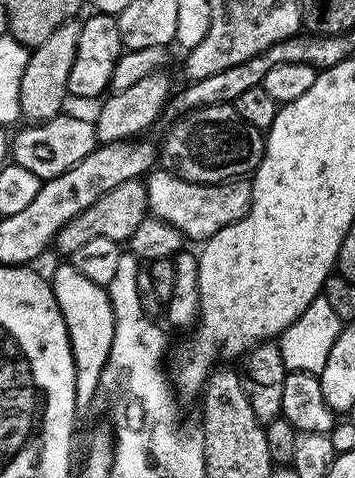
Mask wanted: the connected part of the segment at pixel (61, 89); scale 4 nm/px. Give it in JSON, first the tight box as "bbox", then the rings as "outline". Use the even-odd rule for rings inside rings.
{"bbox":[19,20,81,123],"outline":[[[70,20],[55,28],[55,32],[51,32],[43,44],[32,47],[27,68],[23,68],[23,80],[19,84],[19,108],[21,118],[26,123],[46,122],[62,113],[64,106],[61,105],[69,94],[67,76],[71,76],[71,64],[75,64],[75,48],[80,35],[81,22]]]}

